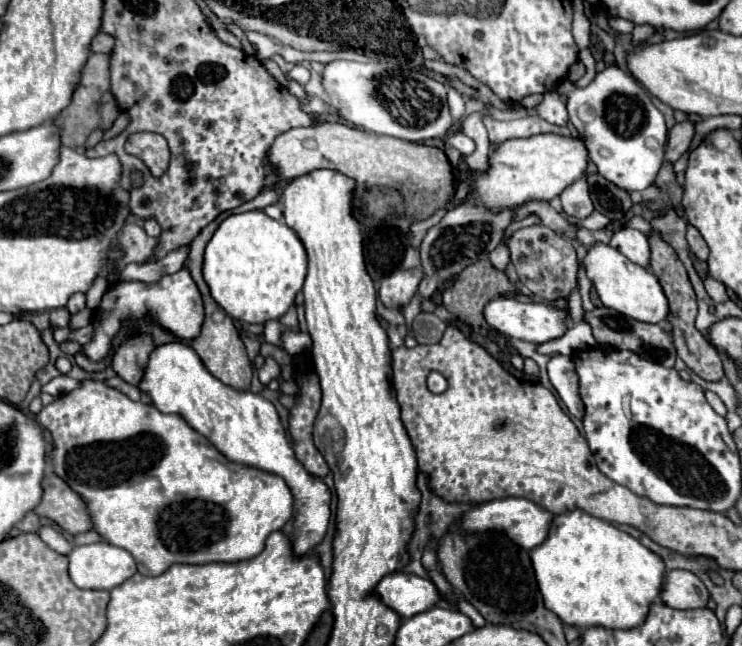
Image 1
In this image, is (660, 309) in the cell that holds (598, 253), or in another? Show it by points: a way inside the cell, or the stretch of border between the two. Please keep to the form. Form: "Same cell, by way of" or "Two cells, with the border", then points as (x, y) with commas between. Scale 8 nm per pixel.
Same cell, by way of (660, 307)

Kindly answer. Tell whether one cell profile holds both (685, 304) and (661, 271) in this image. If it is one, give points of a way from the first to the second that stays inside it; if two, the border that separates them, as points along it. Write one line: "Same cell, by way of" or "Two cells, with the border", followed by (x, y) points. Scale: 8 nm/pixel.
Same cell, by way of (681, 283)

